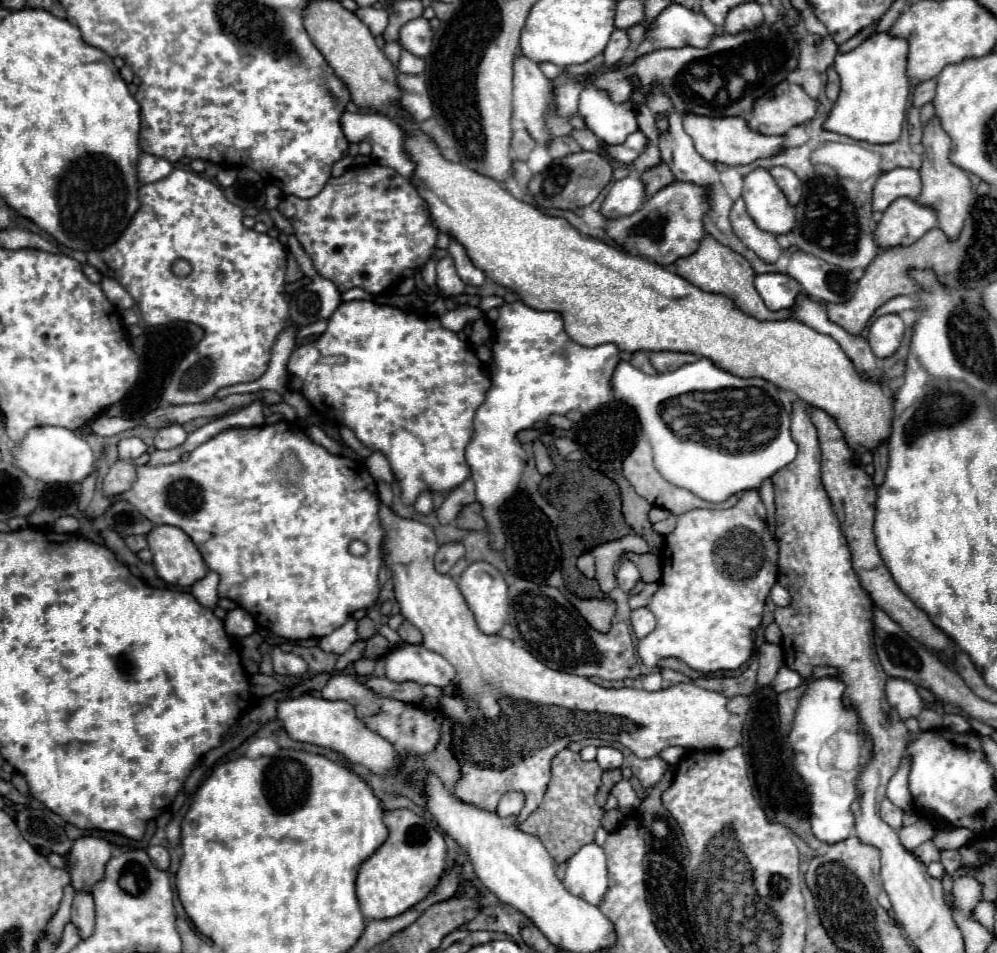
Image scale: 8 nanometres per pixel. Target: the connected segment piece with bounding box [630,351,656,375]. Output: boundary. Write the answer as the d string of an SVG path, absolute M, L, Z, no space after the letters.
M638 351L638 353L634 353L634 357L632 357L632 361L630 361L634 367L638 367L640 371L644 371L644 373L648 373L648 375L656 375L656 369L652 367L652 363L648 361L648 357L642 353L642 351Z

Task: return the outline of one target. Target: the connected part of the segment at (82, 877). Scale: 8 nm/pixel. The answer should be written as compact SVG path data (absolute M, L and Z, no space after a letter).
M80 837L74 841L68 865L74 889L88 889L102 879L104 867L112 857L112 843L102 837Z

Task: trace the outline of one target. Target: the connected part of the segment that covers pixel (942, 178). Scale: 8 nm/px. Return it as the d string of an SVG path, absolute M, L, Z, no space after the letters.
M934 115L926 125L924 125L924 135L922 135L922 167L920 167L920 177L922 177L922 193L920 193L920 203L930 205L938 211L938 227L948 235L948 239L956 239L962 231L964 219L968 215L968 207L972 201L972 181L968 179L968 173L960 167L956 167L950 161L950 147L952 139L950 135L942 129L940 119Z

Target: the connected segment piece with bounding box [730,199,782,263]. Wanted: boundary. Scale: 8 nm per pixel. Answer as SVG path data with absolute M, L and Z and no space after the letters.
M738 199L734 203L734 207L730 211L730 223L736 231L736 237L744 243L744 247L754 251L764 263L776 263L778 261L778 257L782 255L782 249L780 249L776 237L772 233L766 233L766 231L756 227L752 217L746 213L742 199Z

